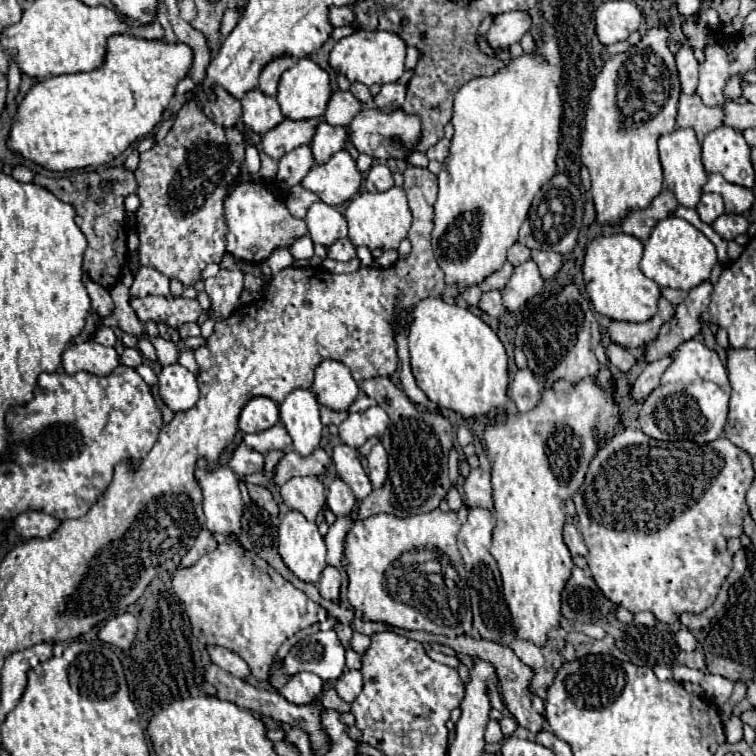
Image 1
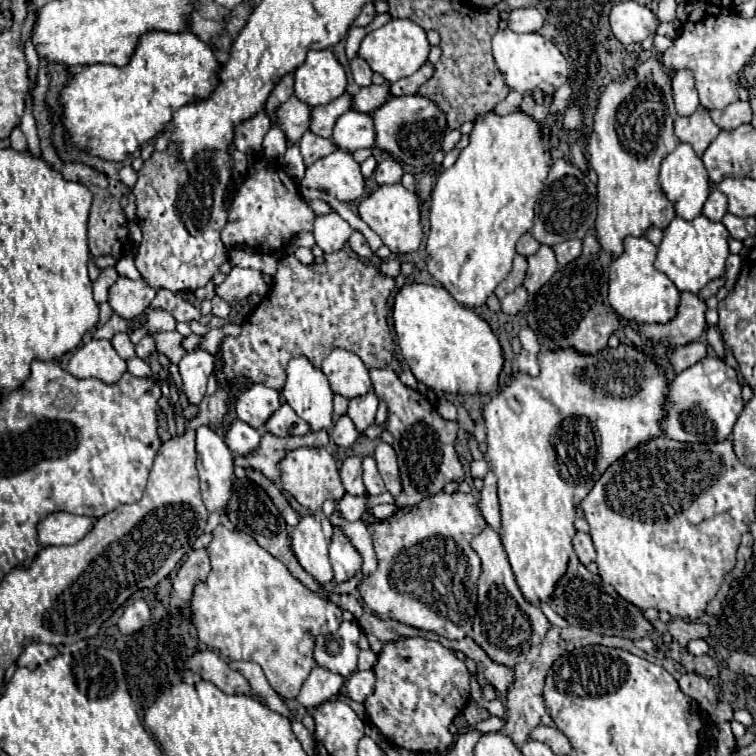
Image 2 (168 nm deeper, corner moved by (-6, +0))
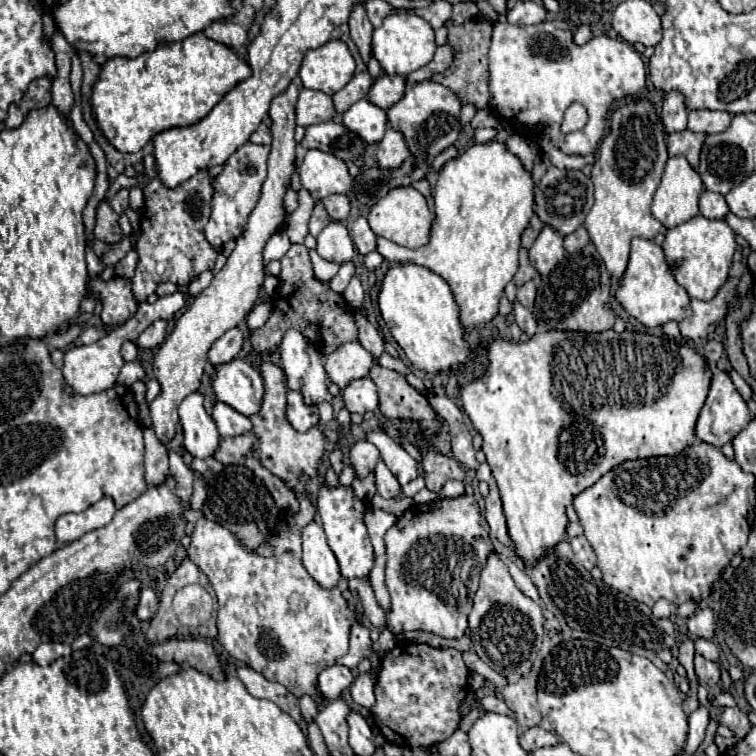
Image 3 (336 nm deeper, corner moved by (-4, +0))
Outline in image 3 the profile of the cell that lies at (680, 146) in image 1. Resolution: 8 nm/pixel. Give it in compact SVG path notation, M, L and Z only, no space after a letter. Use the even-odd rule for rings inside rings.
M684 156L668 158L662 182L654 194L652 214L666 226L678 226L698 216L698 198L704 186Z

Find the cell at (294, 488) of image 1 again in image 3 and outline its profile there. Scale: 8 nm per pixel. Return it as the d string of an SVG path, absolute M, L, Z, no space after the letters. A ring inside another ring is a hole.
M270 362L262 364L260 374L264 378L266 394L264 394L260 412L254 414L254 418L250 418L252 432L260 438L258 446L256 446L256 456L260 458L262 466L266 466L274 476L278 476L284 482L292 480L292 474L314 478L318 474L318 468L324 458L324 434L318 428L310 428L308 432L300 434L290 426L290 422L286 420L286 414L284 414L288 388L286 388L284 372L276 364L270 364Z

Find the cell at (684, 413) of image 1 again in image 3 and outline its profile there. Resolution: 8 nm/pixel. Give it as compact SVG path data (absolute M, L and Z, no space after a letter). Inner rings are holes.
M712 364L710 370L712 370L710 392L708 392L706 404L702 406L702 410L698 414L698 420L696 420L696 426L694 426L694 434L696 434L698 440L702 440L706 444L712 444L716 448L722 448L724 444L730 442L730 438L738 430L742 430L742 426L746 426L750 416L748 416L748 406L746 406L744 398L738 394L738 390L734 388L734 382L730 380L730 376L724 370L720 370L716 364Z

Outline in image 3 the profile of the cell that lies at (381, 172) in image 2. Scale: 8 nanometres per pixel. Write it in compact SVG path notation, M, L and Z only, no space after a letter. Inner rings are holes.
M388 128L382 142L378 144L380 168L386 168L386 170L400 168L406 158L408 158L408 150L406 150L402 134L398 134L398 130L394 130L394 128Z

